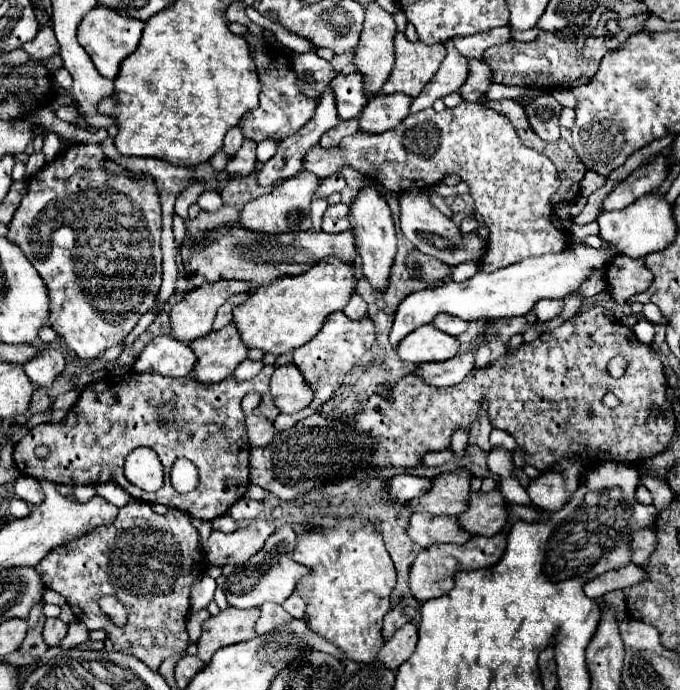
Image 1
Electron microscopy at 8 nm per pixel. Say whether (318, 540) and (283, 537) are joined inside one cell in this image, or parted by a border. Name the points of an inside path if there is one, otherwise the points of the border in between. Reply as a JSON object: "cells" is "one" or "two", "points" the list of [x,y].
{"cells":"two","points":[[296,592],[299,581],[312,573],[311,568],[297,563],[292,558],[297,536]]}

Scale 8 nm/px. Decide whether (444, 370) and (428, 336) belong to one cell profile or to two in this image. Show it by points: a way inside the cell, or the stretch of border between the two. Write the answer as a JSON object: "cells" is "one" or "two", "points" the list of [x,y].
{"cells":"two","points":[[417,365],[421,363],[430,363],[435,361],[448,361],[449,359],[452,359],[453,357],[459,355]]}

